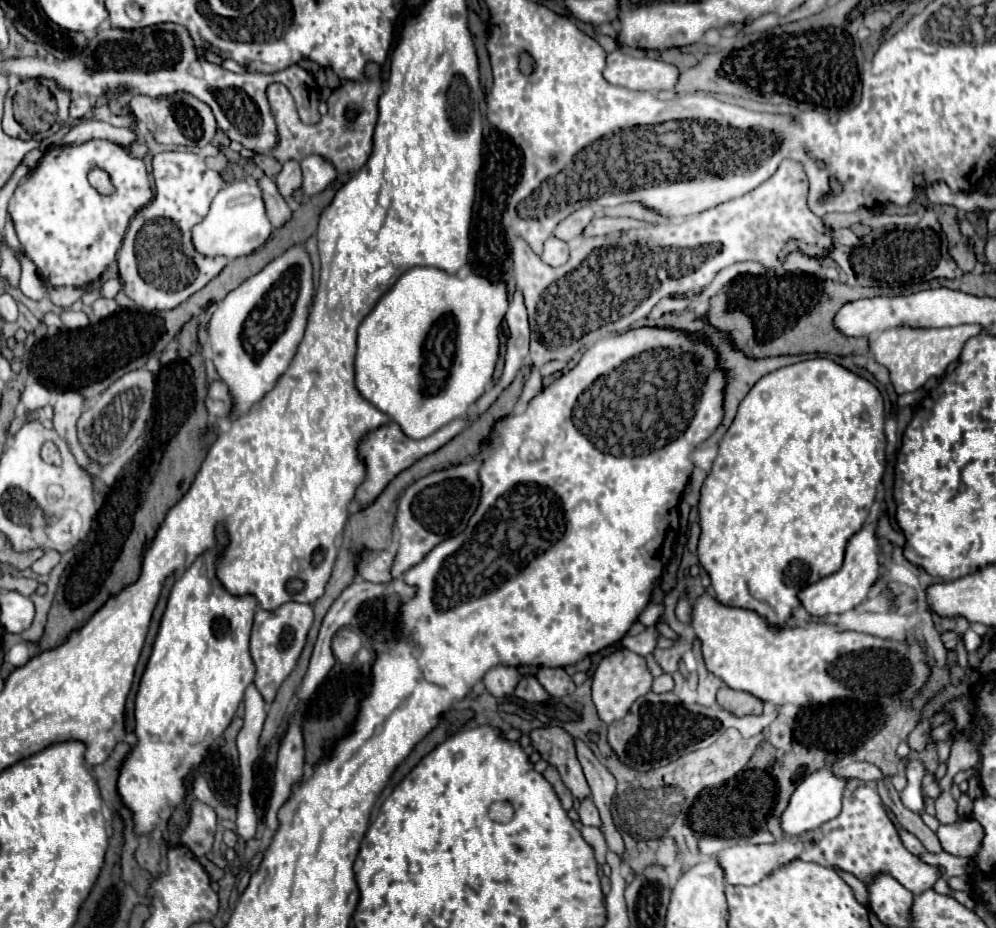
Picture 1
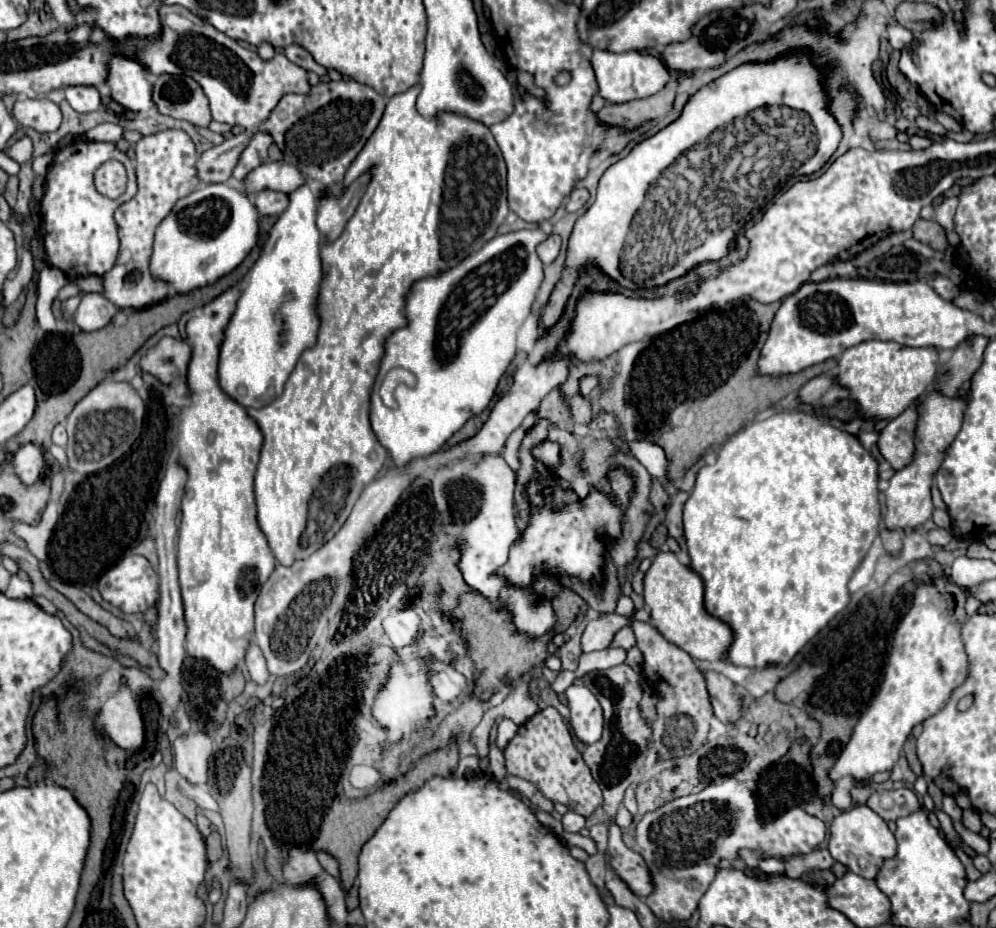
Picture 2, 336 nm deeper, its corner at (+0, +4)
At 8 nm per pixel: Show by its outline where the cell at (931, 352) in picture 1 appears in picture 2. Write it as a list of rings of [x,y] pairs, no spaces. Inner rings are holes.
[[[866,340],[848,348],[838,360],[838,380],[848,386],[852,398],[868,418],[896,418],[934,382],[940,350],[934,346],[908,348],[898,342]]]

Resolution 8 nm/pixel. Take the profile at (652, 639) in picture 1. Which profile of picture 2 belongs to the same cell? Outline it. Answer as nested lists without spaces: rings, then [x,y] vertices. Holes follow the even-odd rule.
[[[606,648],[600,652],[588,652],[588,654],[580,656],[580,666],[576,670],[576,676],[582,678],[588,672],[606,670],[606,668],[612,668],[616,664],[624,664],[624,660],[626,660],[624,648]]]

